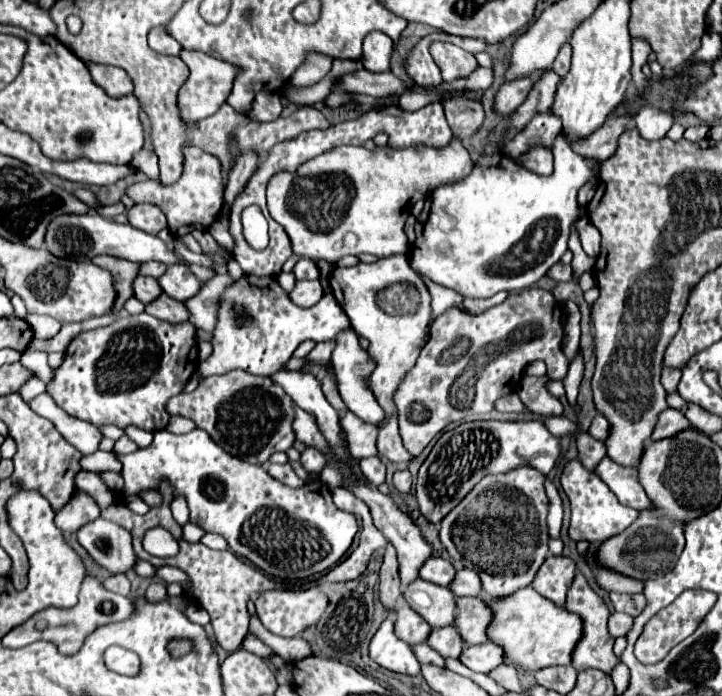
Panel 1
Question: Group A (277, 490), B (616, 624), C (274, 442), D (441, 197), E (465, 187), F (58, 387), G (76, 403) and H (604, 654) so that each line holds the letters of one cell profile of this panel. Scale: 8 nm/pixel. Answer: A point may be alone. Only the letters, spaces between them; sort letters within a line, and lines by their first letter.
A
B
C
D E
F G
H

